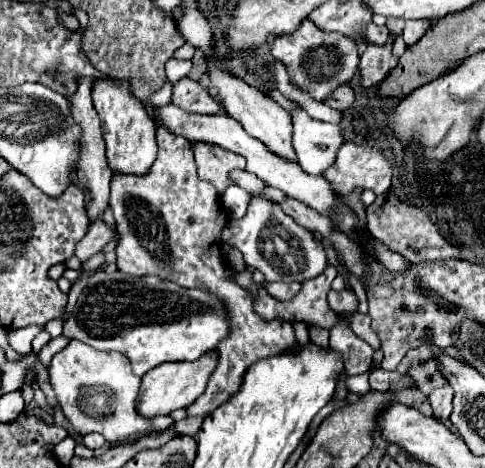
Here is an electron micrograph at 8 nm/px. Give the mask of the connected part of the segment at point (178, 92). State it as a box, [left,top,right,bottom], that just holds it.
[171,77,219,115]

